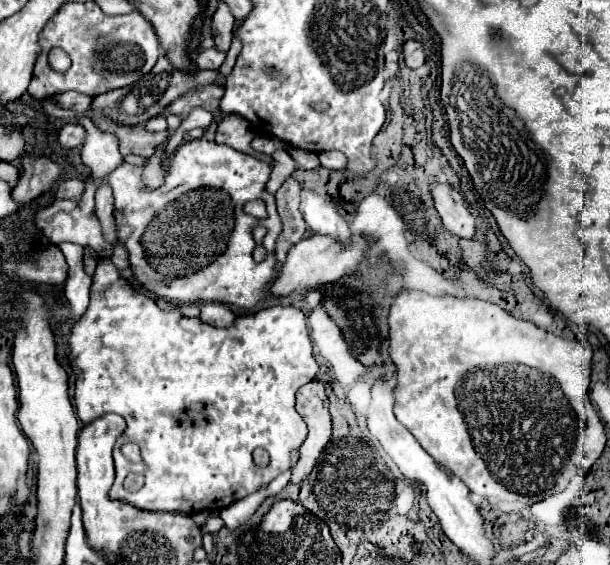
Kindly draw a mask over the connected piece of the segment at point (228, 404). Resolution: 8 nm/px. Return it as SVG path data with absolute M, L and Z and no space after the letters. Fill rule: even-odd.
M104 258L98 262L96 274L92 280L90 306L88 306L86 314L74 324L68 344L70 344L68 360L70 360L70 366L76 374L74 402L78 418L86 424L86 422L92 422L94 418L98 418L102 414L114 412L114 414L120 414L128 424L126 432L118 438L118 442L114 446L116 480L114 480L114 486L110 490L110 496L114 500L122 500L122 502L128 502L128 504L140 508L140 510L150 510L150 512L196 514L196 512L204 512L204 510L222 510L222 508L230 506L232 502L256 492L262 484L270 484L278 474L286 472L290 468L290 452L294 448L300 448L302 440L306 438L306 422L302 420L302 416L294 408L294 396L296 396L296 390L300 386L304 386L316 378L318 362L314 360L314 354L312 354L312 340L310 340L310 332L308 332L306 314L296 306L264 308L264 310L258 310L258 312L252 312L246 316L238 316L234 326L230 326L230 328L216 328L216 326L208 326L206 322L200 322L200 318L186 318L178 310L162 310L160 306L156 306L152 296L148 296L146 292L134 290L134 286L120 276L120 272L114 268L114 264L108 258ZM126 442L138 442L140 452L142 452L140 464L128 462L124 458L124 454L120 452L122 444L126 444ZM256 448L264 448L270 454L268 468L258 468L252 462L252 452ZM128 474L144 474L146 482L144 482L142 490L136 490L136 492L124 490L124 480Z

